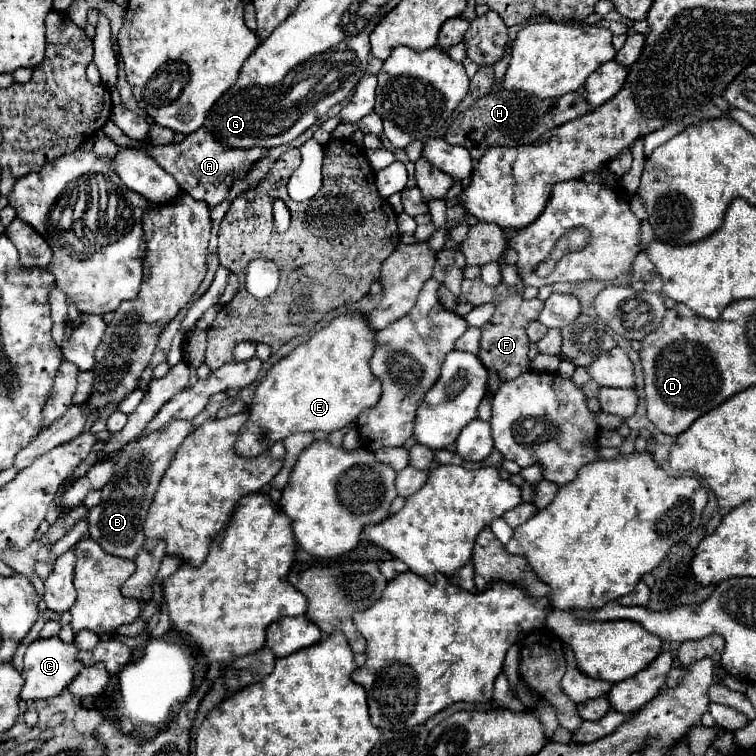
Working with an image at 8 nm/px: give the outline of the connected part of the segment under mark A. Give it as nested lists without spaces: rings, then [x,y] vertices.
[[[199,128],[197,132],[185,136],[185,140],[179,144],[155,146],[147,140],[143,144],[143,150],[165,172],[169,172],[187,194],[191,194],[195,200],[205,200],[209,206],[219,204],[227,196],[231,182],[237,176],[243,176],[251,168],[253,162],[257,162],[261,156],[267,154],[267,150],[263,150],[263,148],[235,150],[235,148],[225,148],[223,144],[215,144],[215,140],[205,132],[205,128]]]

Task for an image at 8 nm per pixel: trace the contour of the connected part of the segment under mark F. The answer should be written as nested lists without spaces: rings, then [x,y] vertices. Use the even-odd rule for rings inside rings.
[[[481,278],[475,280],[463,280],[461,284],[461,292],[463,298],[467,298],[467,302],[471,302],[473,306],[481,306],[487,302],[495,304],[495,314],[491,318],[491,322],[483,328],[483,336],[481,336],[481,350],[479,350],[479,358],[487,368],[495,368],[501,376],[501,380],[511,380],[515,376],[519,376],[521,372],[525,372],[529,368],[529,338],[527,338],[527,324],[539,318],[541,312],[541,300],[539,298],[531,298],[525,300],[521,296],[515,294],[513,288],[505,286],[503,282],[497,288],[487,286]]]

